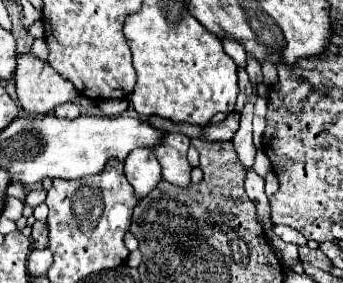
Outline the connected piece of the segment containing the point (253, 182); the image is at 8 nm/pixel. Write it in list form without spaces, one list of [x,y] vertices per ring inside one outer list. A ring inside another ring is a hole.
[[[246,169],[246,181],[244,181],[246,193],[248,197],[254,201],[256,209],[258,209],[258,217],[264,225],[264,229],[268,229],[272,225],[270,221],[270,205],[268,205],[268,197],[264,193],[264,179],[254,171],[254,169]]]

